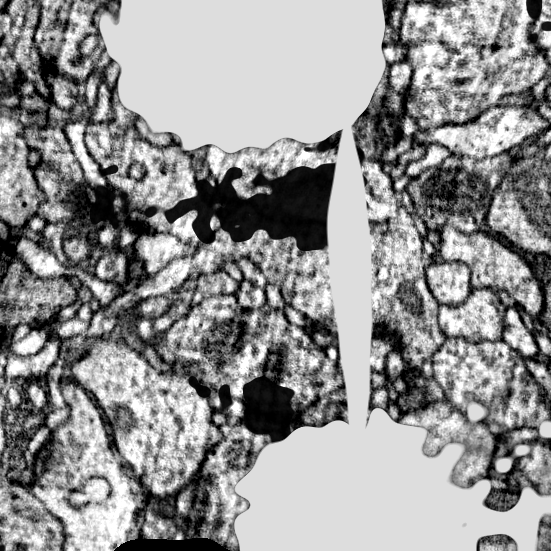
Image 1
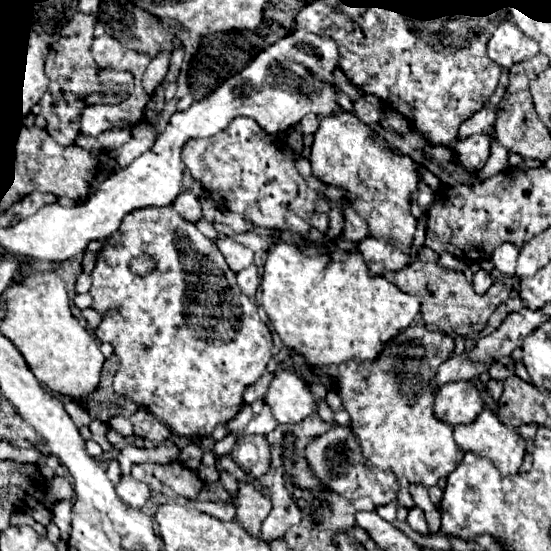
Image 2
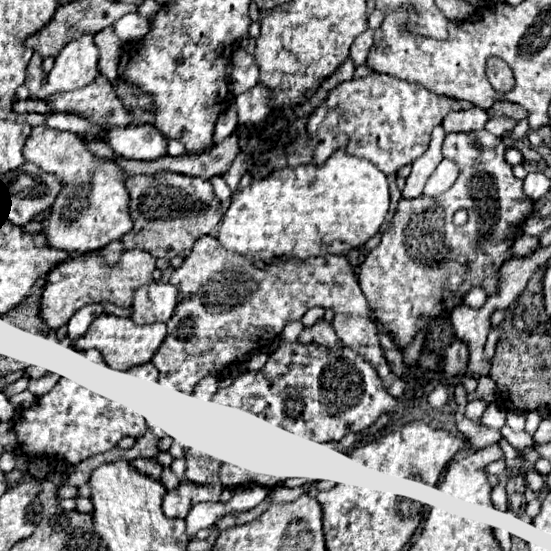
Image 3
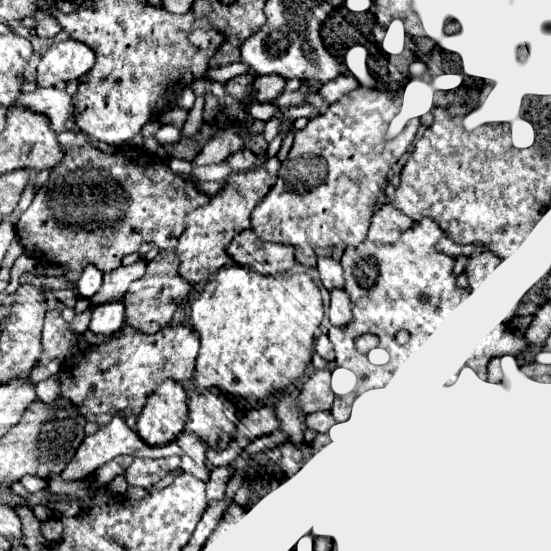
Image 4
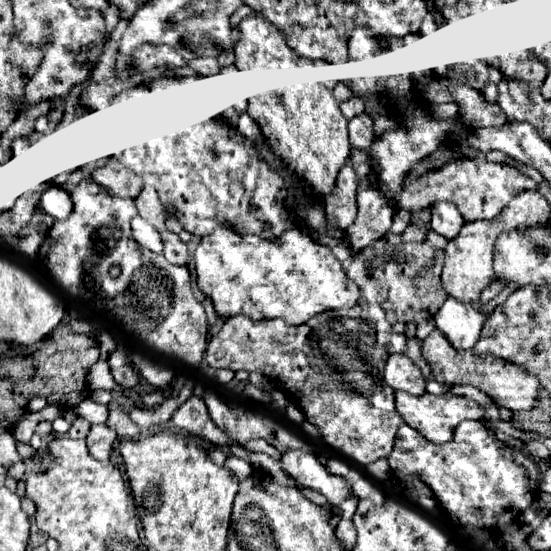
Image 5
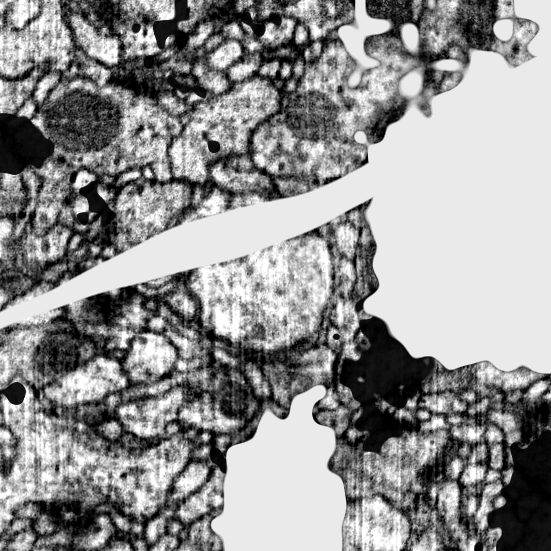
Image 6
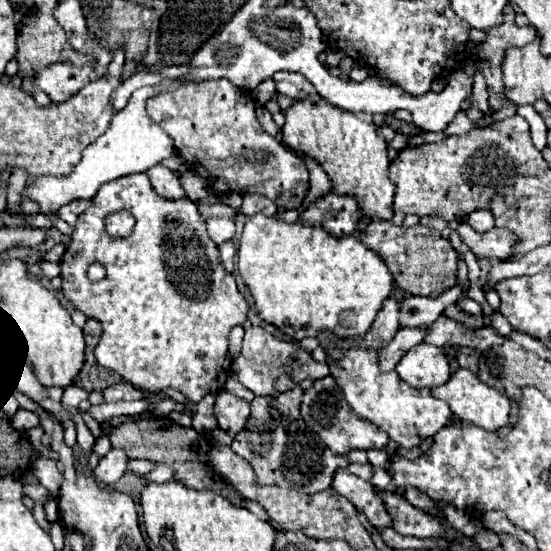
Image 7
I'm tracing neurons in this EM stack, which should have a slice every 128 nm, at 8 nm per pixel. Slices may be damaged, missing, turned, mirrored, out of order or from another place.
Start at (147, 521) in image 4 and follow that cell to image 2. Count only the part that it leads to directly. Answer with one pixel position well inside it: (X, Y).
(517, 510)

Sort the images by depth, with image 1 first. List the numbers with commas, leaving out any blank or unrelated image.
1, 3, 5, 2, 7, 6, 4

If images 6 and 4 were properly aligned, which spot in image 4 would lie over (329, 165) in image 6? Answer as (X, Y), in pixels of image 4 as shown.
(323, 216)

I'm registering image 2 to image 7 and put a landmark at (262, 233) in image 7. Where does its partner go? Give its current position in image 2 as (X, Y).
(287, 276)

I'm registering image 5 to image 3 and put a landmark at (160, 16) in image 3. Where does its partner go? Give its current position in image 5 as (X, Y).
(441, 85)

